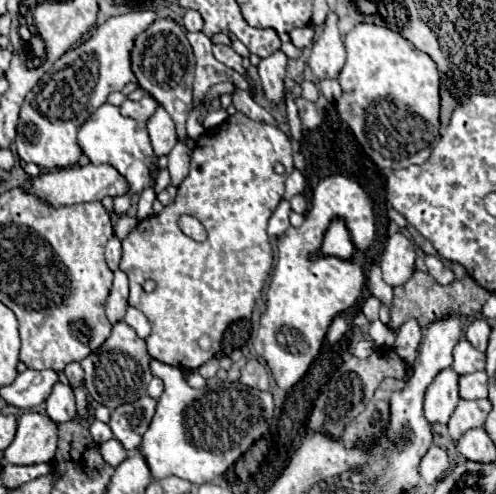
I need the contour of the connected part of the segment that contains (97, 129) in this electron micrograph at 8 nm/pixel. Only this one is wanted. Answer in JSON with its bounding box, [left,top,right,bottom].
[78,104,167,214]

